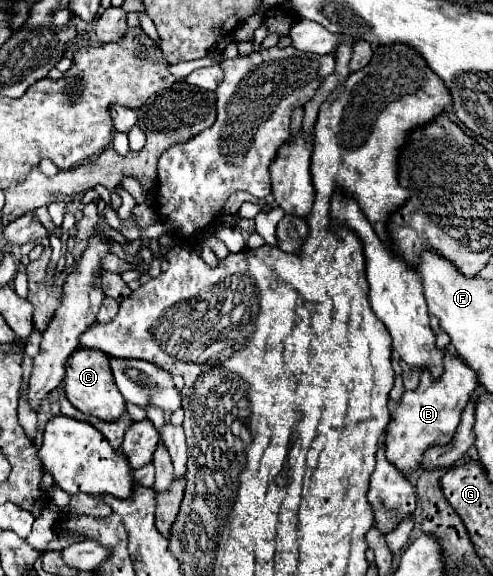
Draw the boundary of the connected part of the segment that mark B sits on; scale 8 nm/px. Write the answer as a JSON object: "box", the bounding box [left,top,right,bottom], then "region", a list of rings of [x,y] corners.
{"box":[385,353,477,477],"region":[[[445,353],[445,371],[439,379],[433,379],[427,371],[423,371],[419,387],[413,393],[403,393],[395,411],[391,413],[391,421],[385,433],[385,457],[401,471],[403,477],[409,477],[421,469],[423,453],[427,449],[435,445],[443,447],[451,441],[455,427],[459,425],[461,411],[473,397],[477,385],[477,373],[469,369],[459,355]]]}

